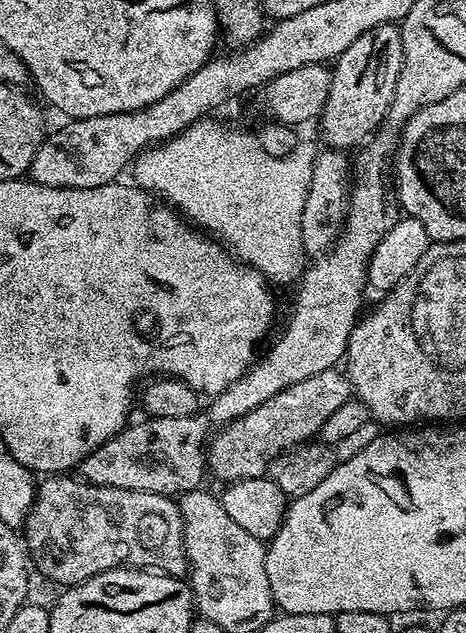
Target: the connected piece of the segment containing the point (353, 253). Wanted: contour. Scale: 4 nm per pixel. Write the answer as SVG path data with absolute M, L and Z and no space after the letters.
M380 135L355 159L355 174L351 179L349 205L345 209L341 234L337 236L336 243L320 257L314 258L317 260L302 273L297 300L293 303L293 320L262 359L260 356L222 395L212 396L209 419L216 425L243 417L251 409L263 405L263 401L275 397L275 393L299 381L307 381L307 377L315 377L315 373L334 370L337 362L345 359L353 326L359 318L357 309L361 305L361 290L367 287L369 259L380 239L395 222L395 203L391 198L390 184L389 187L385 184L385 167L381 164L388 155L390 158L394 154L395 139L394 136L392 139L389 135Z

